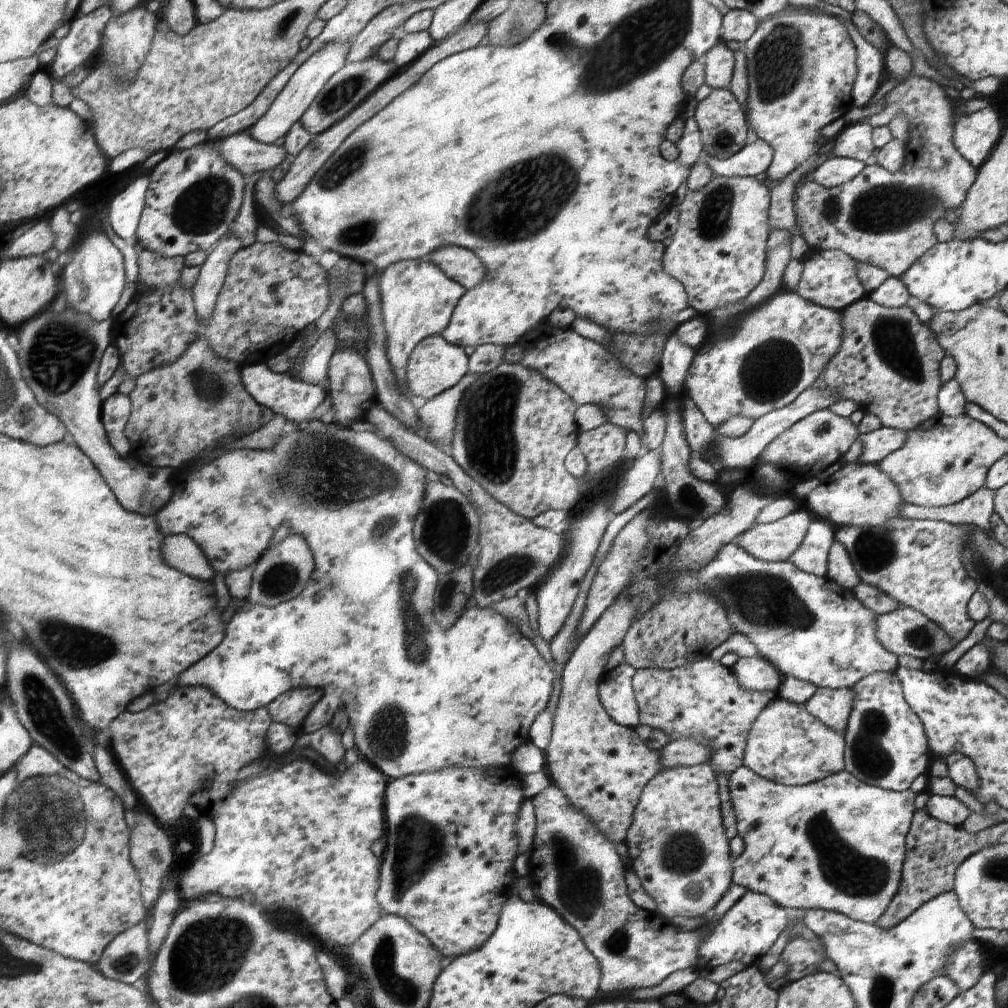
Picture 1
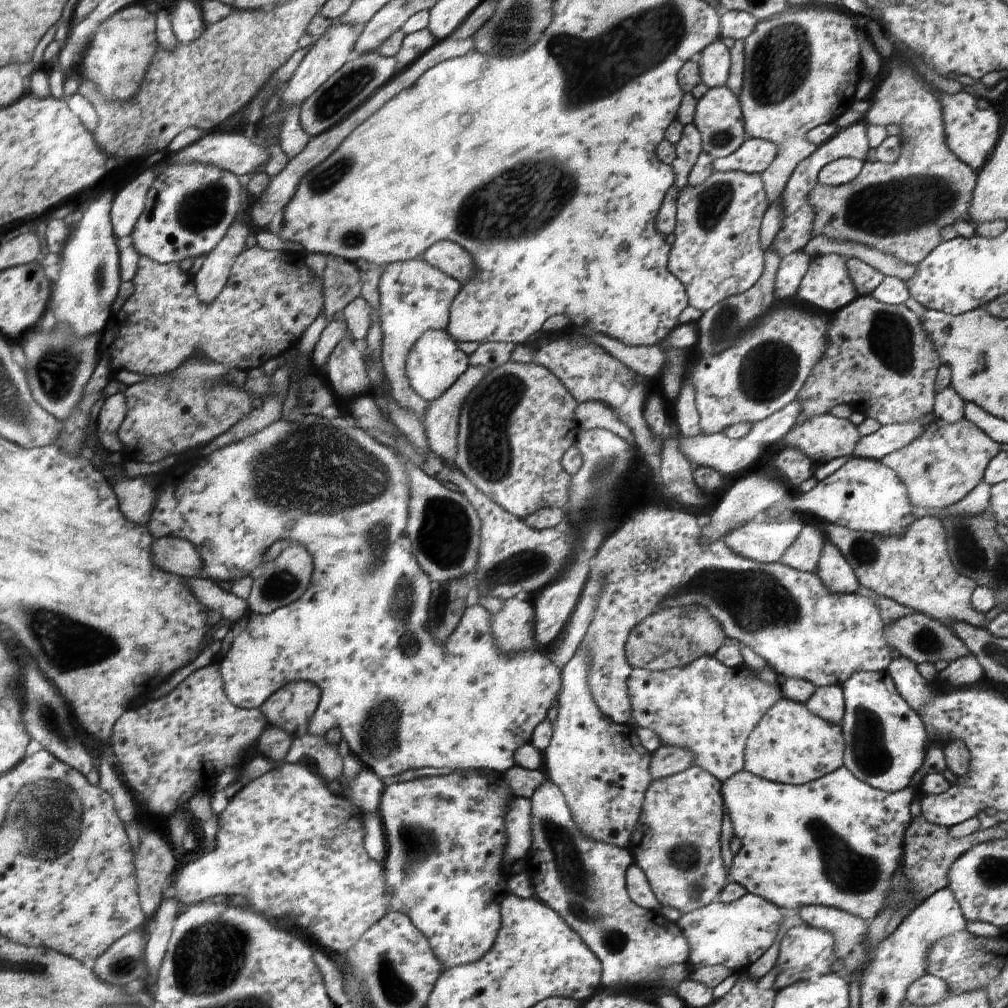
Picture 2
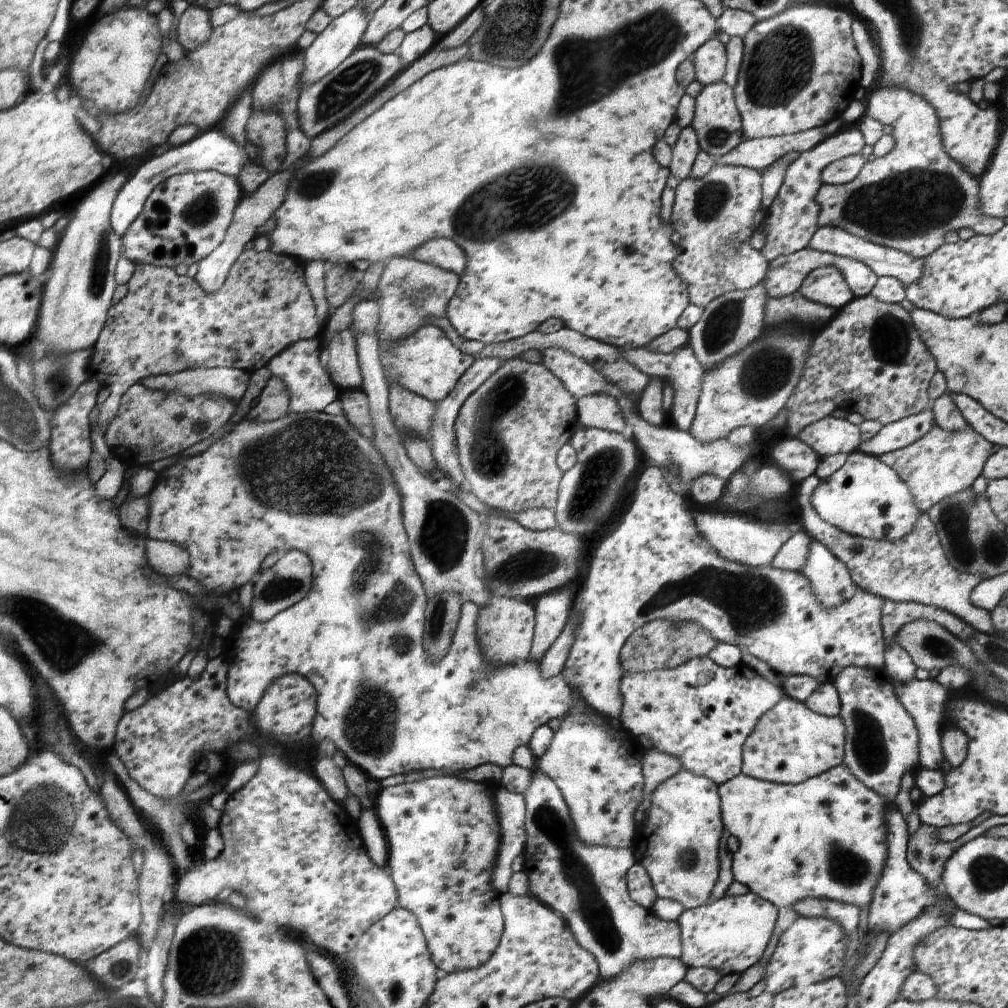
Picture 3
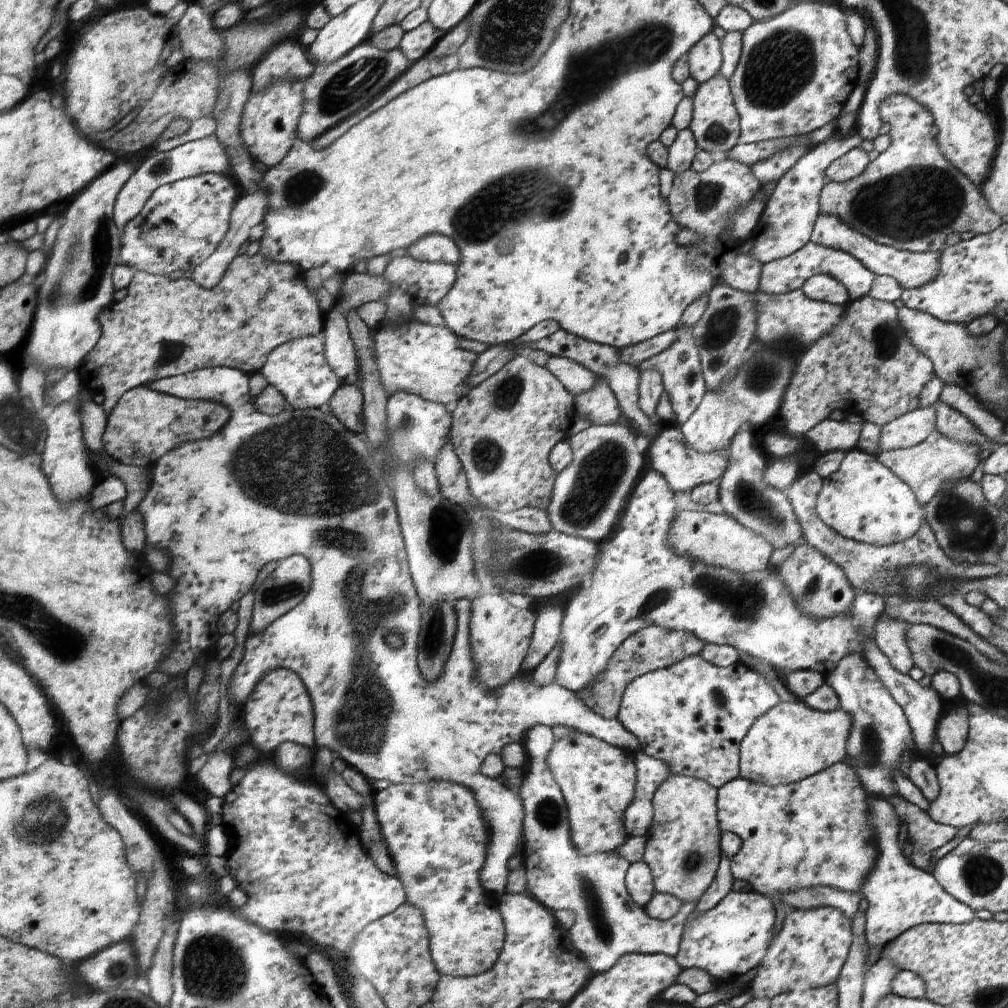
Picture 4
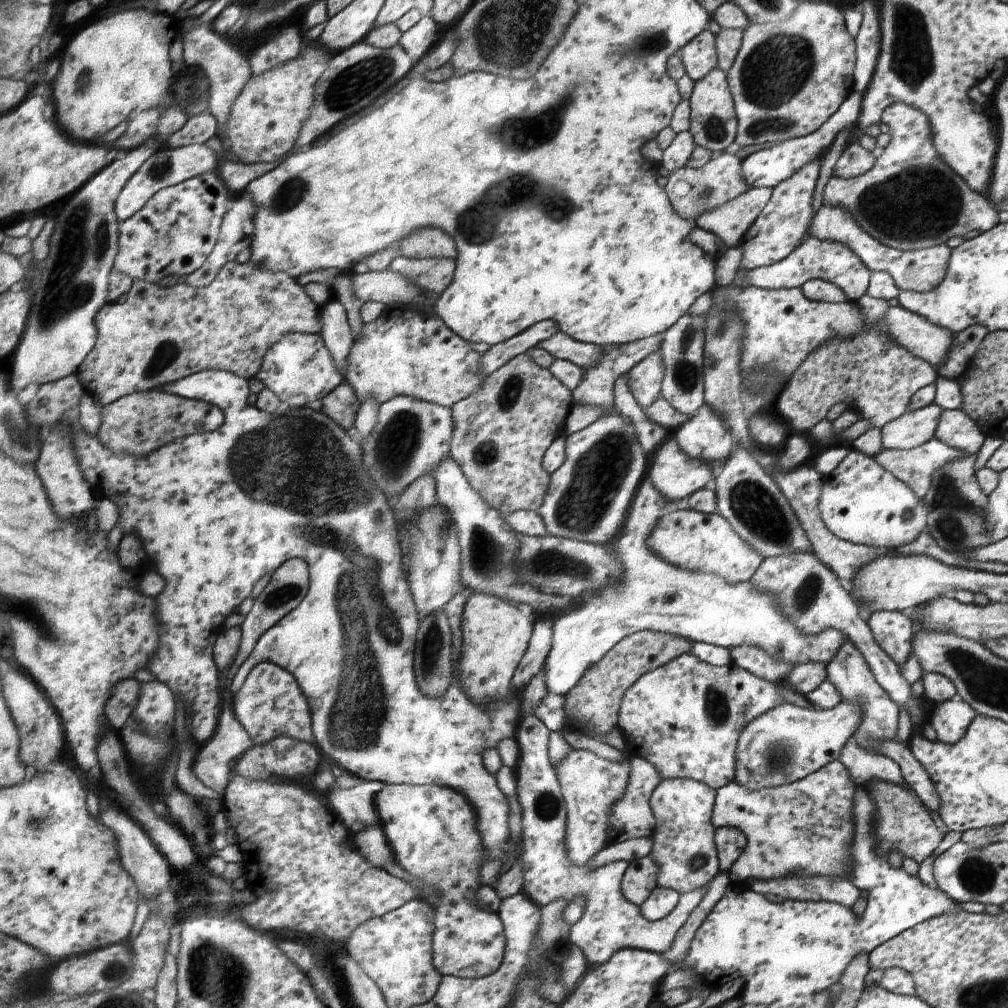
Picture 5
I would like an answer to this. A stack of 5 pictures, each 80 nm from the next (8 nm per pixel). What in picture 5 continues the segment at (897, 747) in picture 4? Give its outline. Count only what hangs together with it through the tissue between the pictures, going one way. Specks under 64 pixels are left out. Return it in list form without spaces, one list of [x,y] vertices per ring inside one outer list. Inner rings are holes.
[[[846,639],[845,643],[841,644],[837,654],[834,655],[834,658],[827,664],[827,679],[838,689],[844,701],[850,701],[851,703],[858,701],[861,705],[864,705],[862,724],[853,734],[852,739],[857,742],[859,747],[866,749],[869,753],[882,755],[875,750],[877,747],[877,740],[895,739],[896,730],[898,730],[899,706],[893,700],[890,700],[890,697],[884,692],[884,689],[877,683],[868,663],[849,639]]]

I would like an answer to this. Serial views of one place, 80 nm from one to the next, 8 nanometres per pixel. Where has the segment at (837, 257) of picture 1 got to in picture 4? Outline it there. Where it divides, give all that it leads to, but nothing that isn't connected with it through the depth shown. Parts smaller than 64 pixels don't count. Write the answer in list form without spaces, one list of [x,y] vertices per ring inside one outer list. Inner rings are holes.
[[[827,274],[812,276],[801,289],[810,300],[840,306],[846,306],[849,303],[846,287]]]

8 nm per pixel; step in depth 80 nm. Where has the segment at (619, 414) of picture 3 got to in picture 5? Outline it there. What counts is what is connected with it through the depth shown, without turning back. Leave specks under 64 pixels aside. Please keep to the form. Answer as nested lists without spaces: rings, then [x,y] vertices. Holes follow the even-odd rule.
[[[660,334],[652,335],[651,337],[646,337],[645,339],[628,344],[601,346],[601,357],[597,360],[595,366],[592,365],[590,368],[583,369],[584,380],[582,380],[582,384],[572,390],[574,402],[596,405],[605,410],[605,415],[614,413],[616,411],[616,408],[614,408],[615,380],[618,380],[618,377],[622,375],[626,375],[632,367],[640,363],[648,355],[660,350],[662,348],[662,342],[664,342],[664,336]]]

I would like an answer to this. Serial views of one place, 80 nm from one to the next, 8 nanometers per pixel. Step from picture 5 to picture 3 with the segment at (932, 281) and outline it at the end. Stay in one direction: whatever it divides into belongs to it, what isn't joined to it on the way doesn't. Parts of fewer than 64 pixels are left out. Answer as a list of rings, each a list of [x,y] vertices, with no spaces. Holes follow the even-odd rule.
[[[832,226],[818,227],[816,232],[811,236],[808,247],[823,253],[829,252],[835,255],[859,260],[866,264],[866,266],[869,266],[872,269],[872,272],[877,274],[878,277],[897,278],[905,287],[920,280],[920,277],[923,275],[923,266],[927,259],[927,257],[914,258],[899,250],[877,245],[876,243],[856,236],[855,234],[850,234],[844,229]]]

